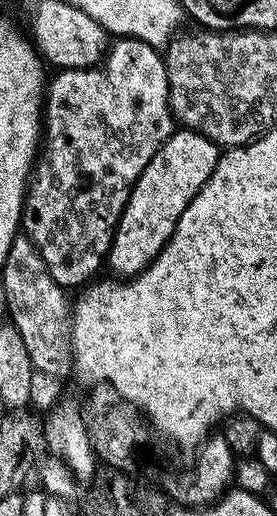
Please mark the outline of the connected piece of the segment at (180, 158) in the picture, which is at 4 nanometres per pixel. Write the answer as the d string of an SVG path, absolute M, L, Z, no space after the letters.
M190 128L175 130L166 139L164 146L160 146L160 150L156 150L152 162L148 162L148 166L144 166L144 174L140 174L140 178L134 184L132 194L124 206L124 214L114 231L114 240L110 243L108 268L114 271L111 273L115 277L139 276L162 253L164 246L172 238L172 234L180 222L180 214L184 214L188 202L192 202L192 198L196 198L196 194L204 186L204 182L208 182L212 170L216 170L219 155L219 145L204 138L204 134L194 132Z

